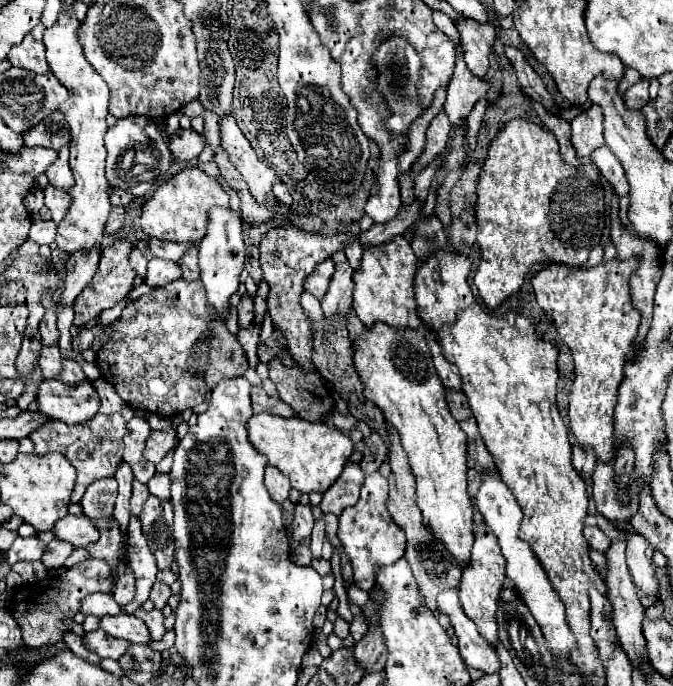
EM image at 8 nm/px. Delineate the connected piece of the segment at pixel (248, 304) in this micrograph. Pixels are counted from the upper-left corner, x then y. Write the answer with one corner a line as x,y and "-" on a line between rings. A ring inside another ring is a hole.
241,294
241,300
237,304
237,314
239,314
239,326
249,328
253,324
253,298
251,294

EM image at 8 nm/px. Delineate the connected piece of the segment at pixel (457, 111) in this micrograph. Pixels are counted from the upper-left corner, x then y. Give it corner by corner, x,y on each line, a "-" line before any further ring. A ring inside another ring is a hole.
459,54
459,60
455,64
455,74
447,88
447,98
443,104
445,114
449,116
449,122
455,126
461,116
469,114
469,110
475,106
475,102
485,96
489,90
487,82
473,76
473,72
463,62
463,54

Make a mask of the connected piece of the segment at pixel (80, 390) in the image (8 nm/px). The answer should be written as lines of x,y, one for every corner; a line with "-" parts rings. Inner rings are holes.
43,380
37,390
39,412
65,424
81,424
99,410
99,396
93,384
65,386
59,380

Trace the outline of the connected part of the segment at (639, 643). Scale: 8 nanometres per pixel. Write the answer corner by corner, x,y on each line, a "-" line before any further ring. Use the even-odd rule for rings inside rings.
621,536
619,540
611,542
611,548
607,550
607,560
609,560
609,572
607,572
607,586
609,586
609,602
613,608
613,624
615,624
615,632
617,632
617,640
621,644
621,648
625,650
625,654
631,660
637,660
639,656
643,656
645,650
645,638
643,638
643,606
637,598
635,592
635,584
631,580
631,574
627,570
625,564
625,538

